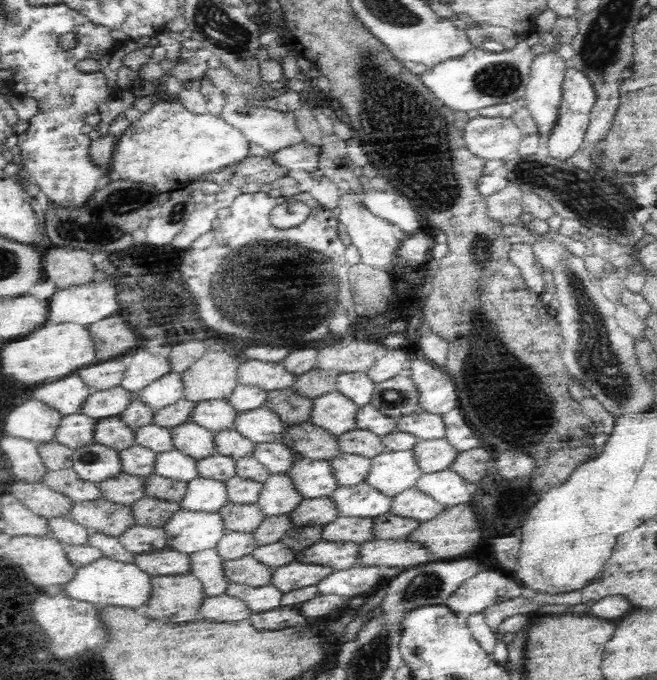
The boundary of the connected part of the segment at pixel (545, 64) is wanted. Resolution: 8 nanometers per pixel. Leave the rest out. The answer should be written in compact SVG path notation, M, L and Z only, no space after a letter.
M551 48L536 56L532 64L525 99L543 143L558 124L566 67L566 60Z

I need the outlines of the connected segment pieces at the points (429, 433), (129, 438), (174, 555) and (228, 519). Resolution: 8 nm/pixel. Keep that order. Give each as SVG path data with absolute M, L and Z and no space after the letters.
M417 411L404 416L399 420L396 430L412 433L419 440L446 438L446 424L443 416L432 412Z
M120 415L102 418L98 422L94 441L121 451L136 444L135 432L128 427Z
M172 548L137 554L134 562L152 576L183 575L192 572L190 555Z
M228 502L220 511L226 530L253 533L267 516L258 503L236 504Z

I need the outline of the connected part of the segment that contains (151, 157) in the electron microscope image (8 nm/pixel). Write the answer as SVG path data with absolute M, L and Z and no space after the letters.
M155 97L154 106L119 136L110 170L118 172L122 180L152 185L164 197L169 191L184 189L200 174L224 170L250 157L246 135L222 117L190 112L178 98Z

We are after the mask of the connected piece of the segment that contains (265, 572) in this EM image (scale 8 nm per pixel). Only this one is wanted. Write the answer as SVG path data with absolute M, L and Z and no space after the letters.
M254 555L225 560L223 565L228 582L244 583L251 587L268 586L272 582L274 568L261 563Z

